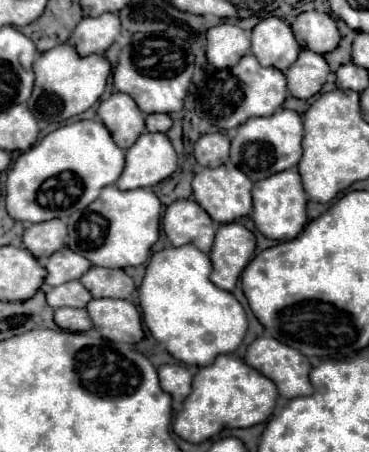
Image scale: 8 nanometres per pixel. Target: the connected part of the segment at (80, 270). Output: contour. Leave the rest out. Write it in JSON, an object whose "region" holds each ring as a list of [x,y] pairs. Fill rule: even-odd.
{"region":[[[63,247],[47,259],[45,269],[47,269],[45,283],[59,285],[59,283],[67,283],[71,279],[81,279],[91,269],[91,263],[87,263],[87,259],[83,259],[83,255],[71,251],[69,247]]]}

